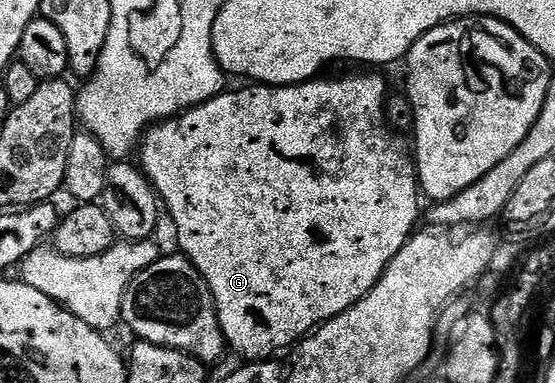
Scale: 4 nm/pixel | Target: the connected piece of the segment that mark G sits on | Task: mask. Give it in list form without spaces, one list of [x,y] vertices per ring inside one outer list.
[[[341,76],[338,80],[321,79],[322,78],[314,78],[312,80],[307,80],[304,84],[289,84],[285,88],[245,86],[249,88],[241,88],[238,92],[226,90],[222,92],[221,95],[208,100],[205,104],[196,104],[194,108],[189,108],[185,112],[182,112],[180,116],[170,116],[168,120],[162,120],[152,125],[152,127],[142,135],[139,145],[139,156],[141,152],[139,167],[141,171],[144,172],[146,178],[153,181],[153,189],[157,191],[164,211],[167,213],[167,216],[169,212],[170,218],[173,219],[173,228],[177,231],[177,244],[182,248],[178,249],[183,253],[186,260],[189,260],[197,267],[199,274],[209,283],[209,289],[211,290],[213,301],[217,307],[219,326],[225,335],[226,345],[249,362],[268,360],[276,357],[278,354],[284,353],[286,350],[292,349],[294,345],[304,340],[306,336],[320,328],[321,325],[327,323],[331,318],[335,318],[339,314],[343,314],[343,310],[355,306],[355,302],[359,302],[363,299],[363,297],[377,285],[379,278],[387,270],[387,266],[390,262],[395,258],[395,254],[399,254],[399,250],[403,250],[403,246],[408,242],[409,237],[414,235],[415,229],[418,227],[418,225],[416,226],[417,196],[419,197],[417,166],[414,157],[411,155],[410,145],[406,143],[406,141],[404,144],[404,142],[396,136],[398,133],[394,131],[387,119],[387,91],[385,92],[384,78],[381,76]]]

